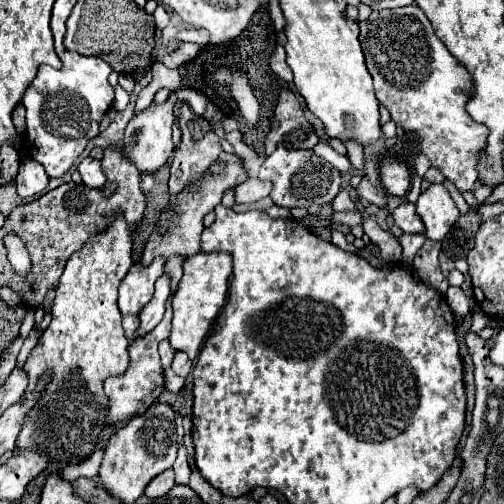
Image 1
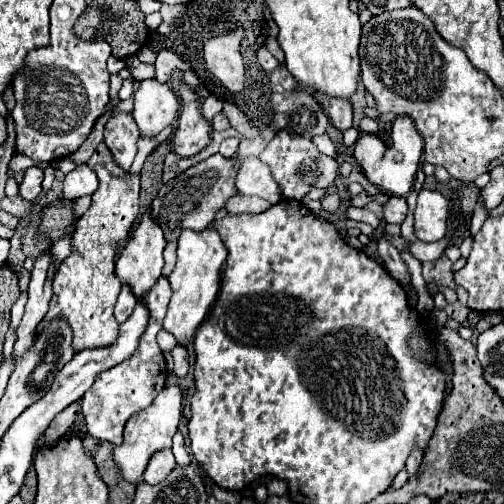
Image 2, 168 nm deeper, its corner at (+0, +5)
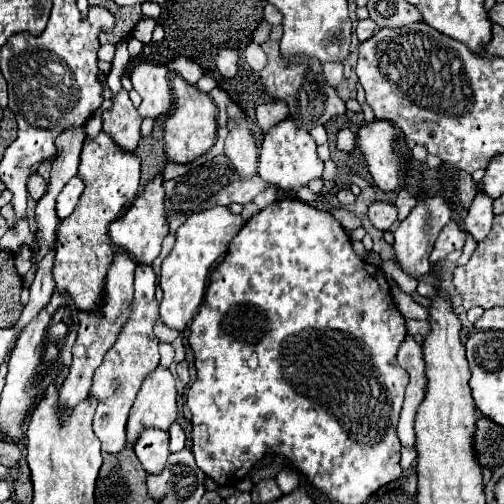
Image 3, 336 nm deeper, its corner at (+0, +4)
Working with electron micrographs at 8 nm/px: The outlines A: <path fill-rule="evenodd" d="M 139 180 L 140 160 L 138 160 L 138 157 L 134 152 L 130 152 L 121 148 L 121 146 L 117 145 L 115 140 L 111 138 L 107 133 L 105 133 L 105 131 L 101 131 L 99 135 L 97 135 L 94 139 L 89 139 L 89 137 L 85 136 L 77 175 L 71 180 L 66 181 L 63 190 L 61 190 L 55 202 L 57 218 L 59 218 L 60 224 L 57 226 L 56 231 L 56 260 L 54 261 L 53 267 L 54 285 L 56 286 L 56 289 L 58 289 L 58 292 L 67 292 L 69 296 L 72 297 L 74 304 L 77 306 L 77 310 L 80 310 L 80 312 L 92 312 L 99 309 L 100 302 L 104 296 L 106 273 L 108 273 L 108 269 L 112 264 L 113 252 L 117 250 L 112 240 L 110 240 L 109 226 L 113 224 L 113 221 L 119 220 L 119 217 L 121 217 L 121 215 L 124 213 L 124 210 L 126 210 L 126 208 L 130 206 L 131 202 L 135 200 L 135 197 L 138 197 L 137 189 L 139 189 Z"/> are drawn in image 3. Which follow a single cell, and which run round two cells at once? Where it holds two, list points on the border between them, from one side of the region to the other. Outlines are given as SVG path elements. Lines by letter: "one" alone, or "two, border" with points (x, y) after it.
A: two, border (76, 177), (78, 176), (83, 183), (82, 191), (72, 211), (60, 220)

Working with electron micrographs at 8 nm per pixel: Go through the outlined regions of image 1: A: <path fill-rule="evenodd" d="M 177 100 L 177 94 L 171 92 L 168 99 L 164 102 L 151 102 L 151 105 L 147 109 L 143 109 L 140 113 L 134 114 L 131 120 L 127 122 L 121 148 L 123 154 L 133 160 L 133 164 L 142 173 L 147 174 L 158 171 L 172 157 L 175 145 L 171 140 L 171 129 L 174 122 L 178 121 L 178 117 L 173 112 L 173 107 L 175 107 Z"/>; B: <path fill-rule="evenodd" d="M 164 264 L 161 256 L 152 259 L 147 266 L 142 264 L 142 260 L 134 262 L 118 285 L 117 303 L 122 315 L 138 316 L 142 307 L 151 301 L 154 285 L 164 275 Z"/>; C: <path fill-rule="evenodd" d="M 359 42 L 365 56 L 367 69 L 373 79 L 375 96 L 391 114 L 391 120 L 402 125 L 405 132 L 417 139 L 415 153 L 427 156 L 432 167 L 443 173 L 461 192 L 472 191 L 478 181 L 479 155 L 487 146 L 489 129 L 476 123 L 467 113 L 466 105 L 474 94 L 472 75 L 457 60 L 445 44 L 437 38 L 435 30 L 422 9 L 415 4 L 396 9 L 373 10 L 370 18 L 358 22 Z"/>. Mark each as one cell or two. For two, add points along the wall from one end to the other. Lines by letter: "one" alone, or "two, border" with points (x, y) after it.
A: one
B: one
C: one

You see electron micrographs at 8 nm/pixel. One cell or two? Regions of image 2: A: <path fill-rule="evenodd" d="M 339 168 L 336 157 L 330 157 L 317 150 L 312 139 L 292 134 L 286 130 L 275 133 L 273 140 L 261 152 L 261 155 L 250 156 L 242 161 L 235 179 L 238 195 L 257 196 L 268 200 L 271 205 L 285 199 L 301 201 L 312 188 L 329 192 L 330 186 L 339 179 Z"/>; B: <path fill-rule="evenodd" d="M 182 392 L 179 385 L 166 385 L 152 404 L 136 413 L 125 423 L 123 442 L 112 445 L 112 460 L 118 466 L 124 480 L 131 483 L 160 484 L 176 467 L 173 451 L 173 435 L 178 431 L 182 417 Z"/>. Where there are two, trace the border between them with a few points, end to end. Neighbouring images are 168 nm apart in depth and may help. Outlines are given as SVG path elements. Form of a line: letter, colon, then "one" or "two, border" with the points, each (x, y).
A: two, border (256, 156), (268, 167), (282, 195)
B: two, border (169, 449), (161, 448), (149, 458), (142, 474), (143, 480)

